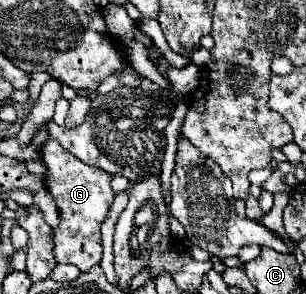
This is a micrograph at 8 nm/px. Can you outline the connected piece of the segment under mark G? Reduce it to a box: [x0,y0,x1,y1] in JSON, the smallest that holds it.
[42,140,114,272]

